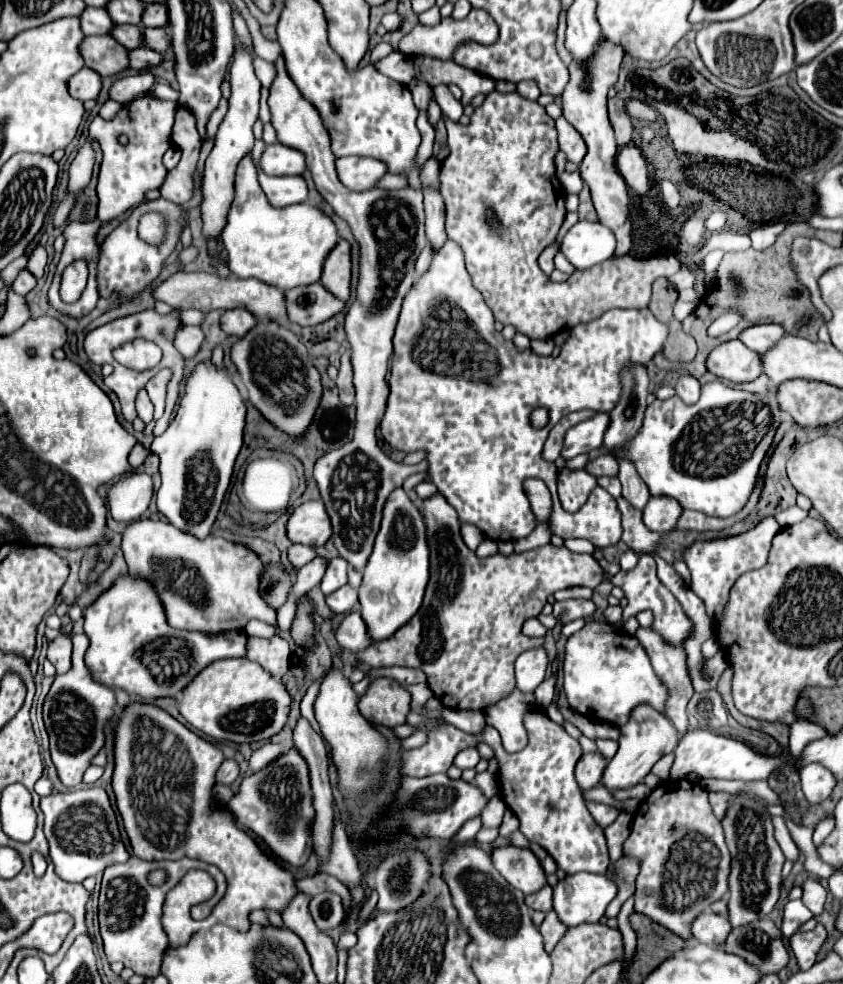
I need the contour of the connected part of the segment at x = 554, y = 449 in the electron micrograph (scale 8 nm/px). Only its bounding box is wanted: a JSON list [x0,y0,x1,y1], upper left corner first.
[543,410,595,462]

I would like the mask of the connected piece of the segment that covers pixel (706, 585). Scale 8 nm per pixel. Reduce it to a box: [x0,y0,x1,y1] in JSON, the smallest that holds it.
[683,518,781,626]

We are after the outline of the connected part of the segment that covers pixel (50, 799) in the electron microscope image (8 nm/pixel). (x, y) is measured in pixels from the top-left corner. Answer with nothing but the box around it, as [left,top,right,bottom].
[41,786,129,882]

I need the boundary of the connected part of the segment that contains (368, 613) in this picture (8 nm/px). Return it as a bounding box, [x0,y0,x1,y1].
[359,488,429,644]

